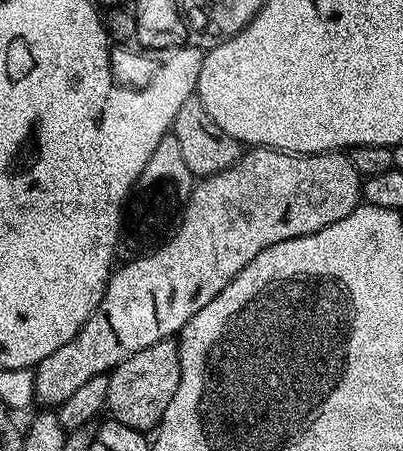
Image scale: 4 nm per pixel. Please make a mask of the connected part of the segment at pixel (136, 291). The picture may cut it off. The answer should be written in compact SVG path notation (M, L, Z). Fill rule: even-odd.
M252 147L240 155L239 161L233 167L221 170L212 176L202 177L191 191L191 196L183 211L183 220L174 236L159 248L146 254L136 255L134 257L136 260L129 261L124 268L116 267L112 271L111 279L107 282L107 289L103 292L97 310L93 310L93 314L85 322L85 326L81 326L79 333L69 342L65 342L65 346L61 346L61 350L53 350L53 354L49 354L49 358L45 358L35 365L33 371L35 373L36 401L40 405L43 403L43 406L58 406L69 402L69 398L76 390L83 383L89 382L89 378L110 373L111 369L116 368L121 362L125 362L125 358L133 358L133 354L145 350L145 346L153 346L158 340L172 339L176 334L182 332L184 326L189 322L189 318L193 318L193 314L197 314L197 310L201 310L201 306L209 306L209 302L213 302L213 298L217 298L217 294L221 294L221 290L225 290L225 286L229 286L229 282L233 282L233 278L237 278L237 274L241 274L241 270L245 270L245 266L249 266L249 262L253 262L253 258L257 258L257 254L261 254L261 250L269 250L269 246L277 246L289 238L308 236L317 230L325 230L325 226L333 226L333 222L341 222L341 218L345 218L345 214L353 214L353 210L359 207L362 195L363 180L357 166L353 166L350 155L343 150L301 156L294 152L279 152L275 148Z

